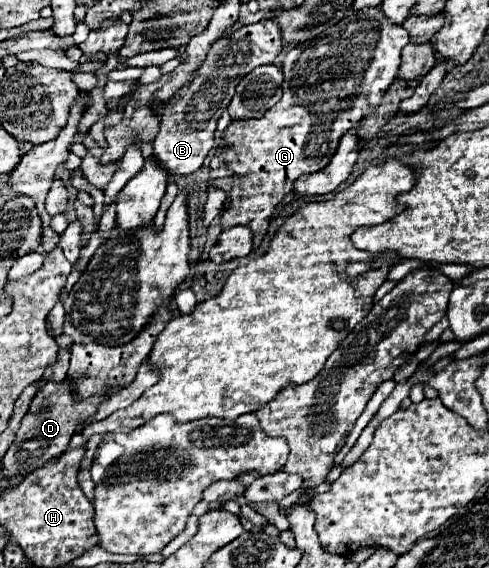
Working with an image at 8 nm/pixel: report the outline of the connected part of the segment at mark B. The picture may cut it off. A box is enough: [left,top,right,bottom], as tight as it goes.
[153,20,283,176]

